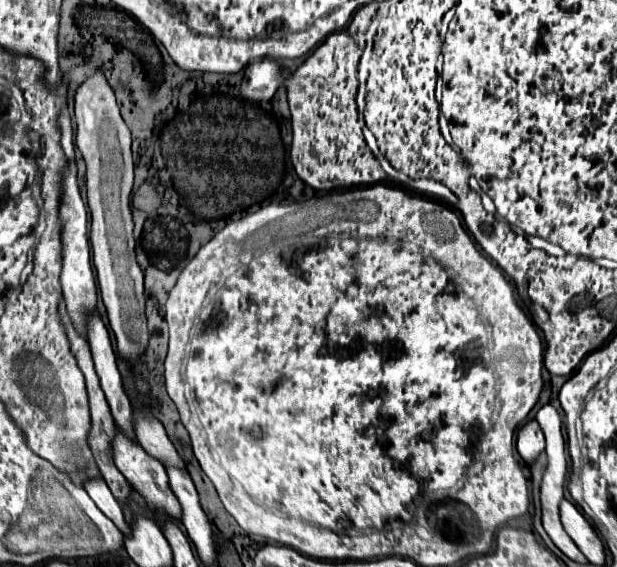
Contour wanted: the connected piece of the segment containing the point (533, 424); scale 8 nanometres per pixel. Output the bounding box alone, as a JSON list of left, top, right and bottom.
[517,420,545,462]

